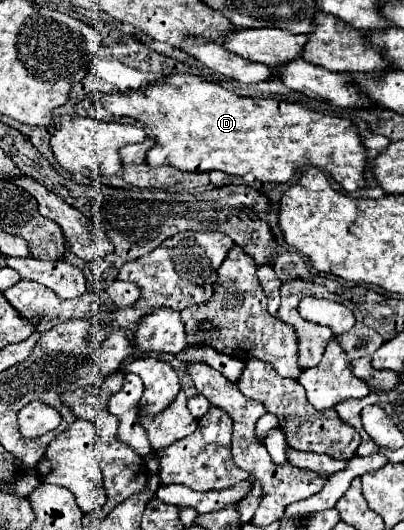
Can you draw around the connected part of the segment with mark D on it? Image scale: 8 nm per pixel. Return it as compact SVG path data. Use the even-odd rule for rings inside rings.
M190 73L170 75L136 91L108 93L98 97L98 103L108 113L132 117L148 129L156 141L146 155L146 163L152 167L172 165L188 173L218 169L240 177L254 173L262 183L288 183L302 167L314 165L328 171L354 197L366 189L366 147L350 119L324 115L288 101L240 97Z

